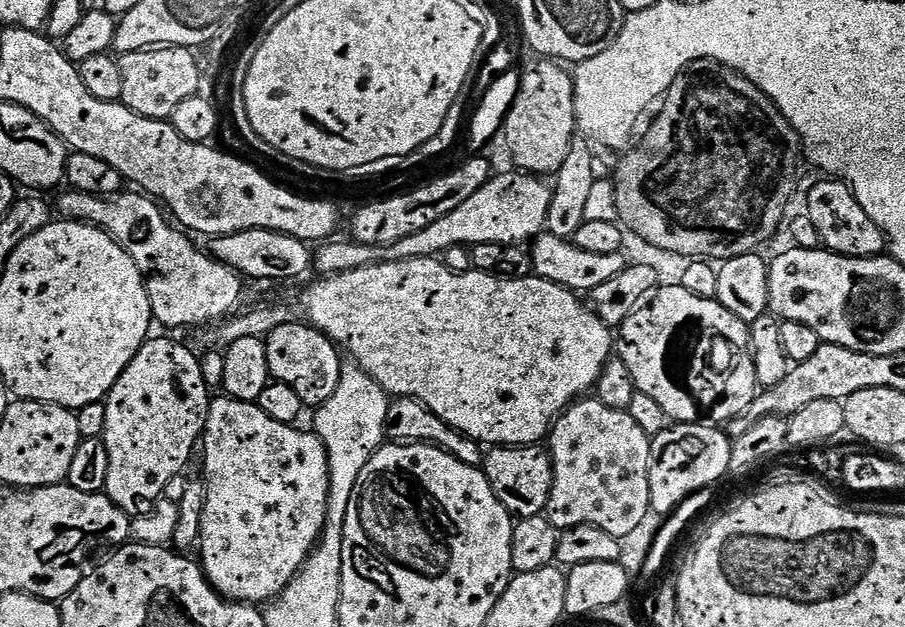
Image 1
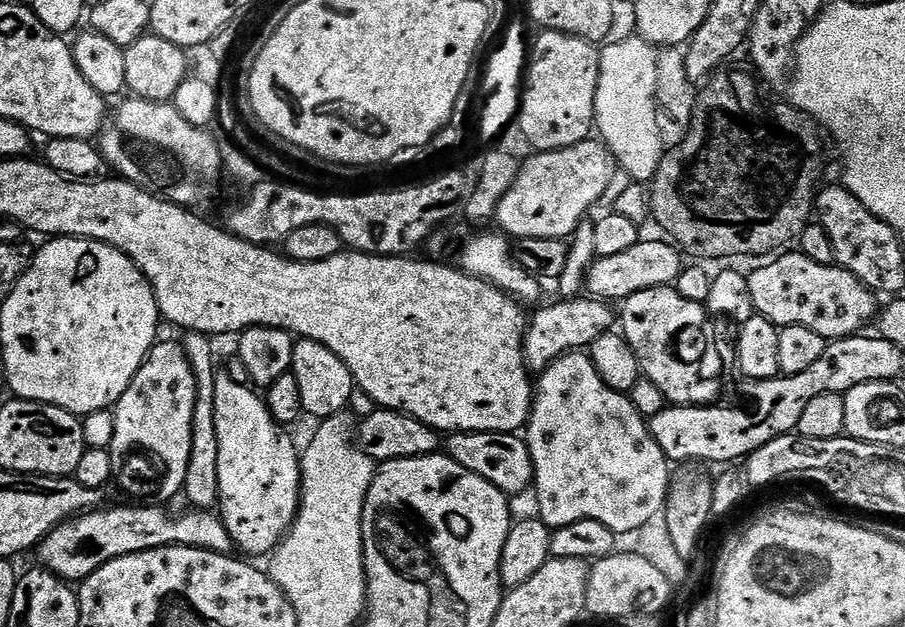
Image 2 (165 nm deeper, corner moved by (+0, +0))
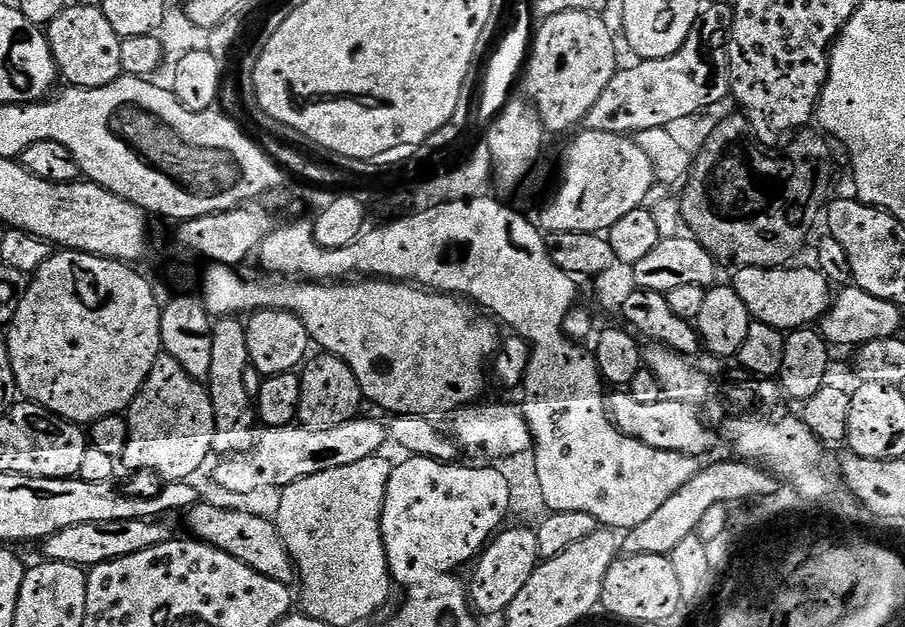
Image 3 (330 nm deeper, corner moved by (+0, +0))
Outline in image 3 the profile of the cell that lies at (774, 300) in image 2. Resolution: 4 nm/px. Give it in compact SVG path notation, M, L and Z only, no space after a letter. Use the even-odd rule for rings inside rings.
M740 266L735 269L736 293L738 298L742 298L742 302L746 302L746 310L753 320L761 320L766 326L774 326L781 330L795 330L815 325L827 316L834 299L834 292L828 279L815 267L792 267L745 268Z

